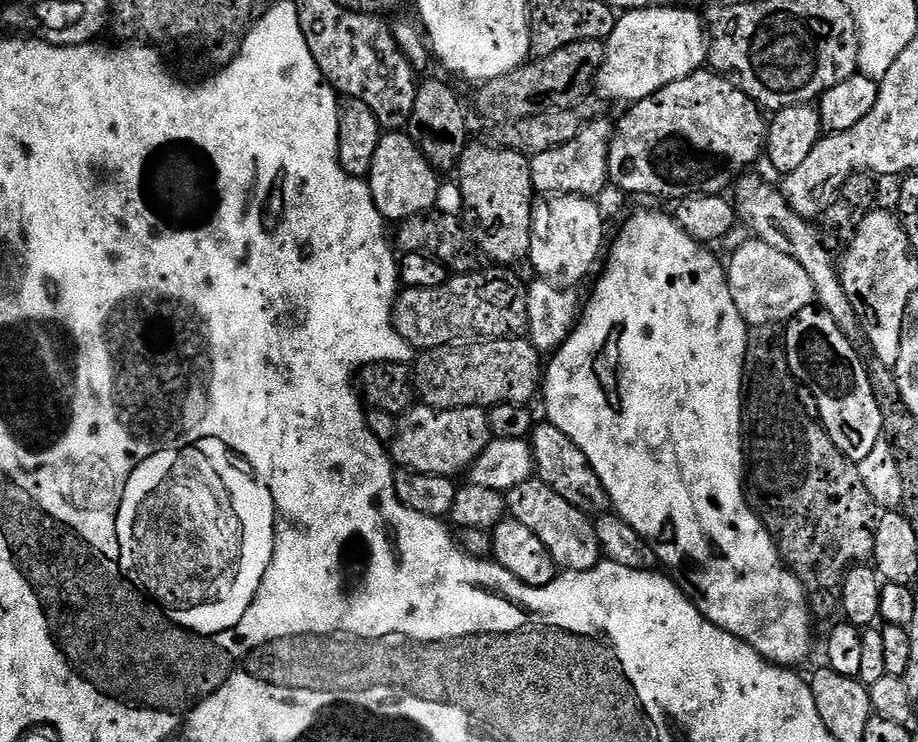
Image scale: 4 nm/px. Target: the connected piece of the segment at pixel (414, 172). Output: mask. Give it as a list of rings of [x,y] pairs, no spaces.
[[[403,131],[392,132],[389,136],[387,133],[380,137],[366,177],[366,187],[381,217],[388,222],[399,222],[433,207],[432,203],[436,200],[435,178],[433,168],[417,150],[415,142]]]

